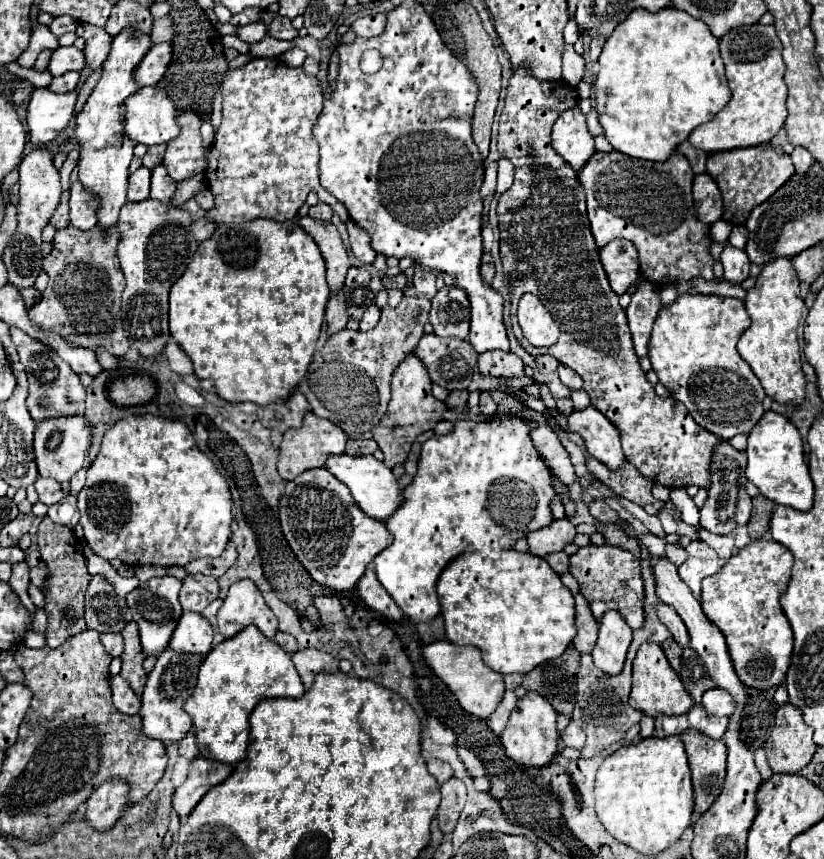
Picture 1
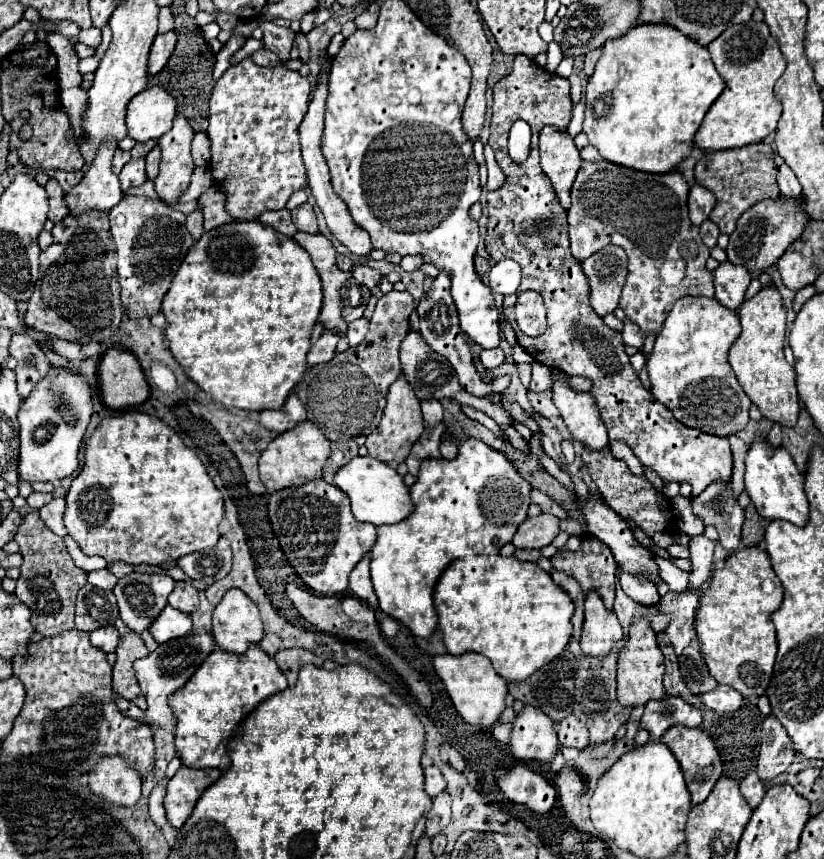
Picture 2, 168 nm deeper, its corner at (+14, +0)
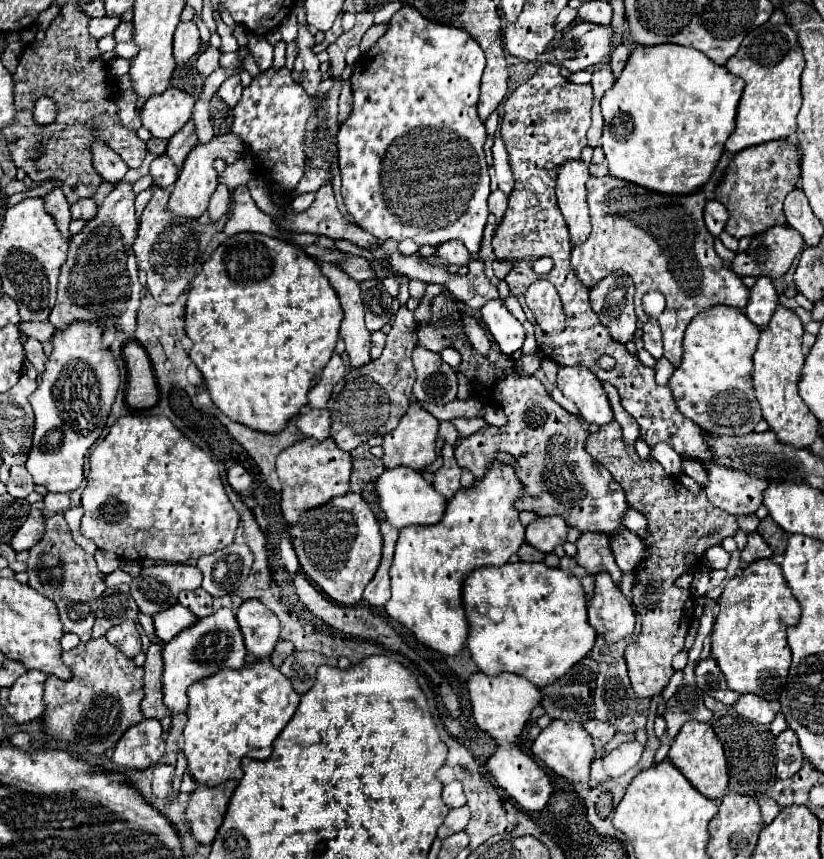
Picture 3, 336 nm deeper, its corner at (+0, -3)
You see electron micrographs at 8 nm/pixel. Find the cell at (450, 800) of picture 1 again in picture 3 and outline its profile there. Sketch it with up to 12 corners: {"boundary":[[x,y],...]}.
{"boundary":[[466,805],[452,809],[438,829],[438,839],[464,831],[470,819]]}

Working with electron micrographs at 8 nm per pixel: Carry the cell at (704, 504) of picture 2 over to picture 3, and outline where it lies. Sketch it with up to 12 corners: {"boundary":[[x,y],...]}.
{"boundary":[[758,533],[748,535],[742,551],[746,565],[770,559],[772,549]]}

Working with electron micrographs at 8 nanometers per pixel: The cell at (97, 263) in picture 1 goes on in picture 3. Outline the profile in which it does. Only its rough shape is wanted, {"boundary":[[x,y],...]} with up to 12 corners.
{"boundary":[[132,183],[70,239],[48,319],[136,329]]}

